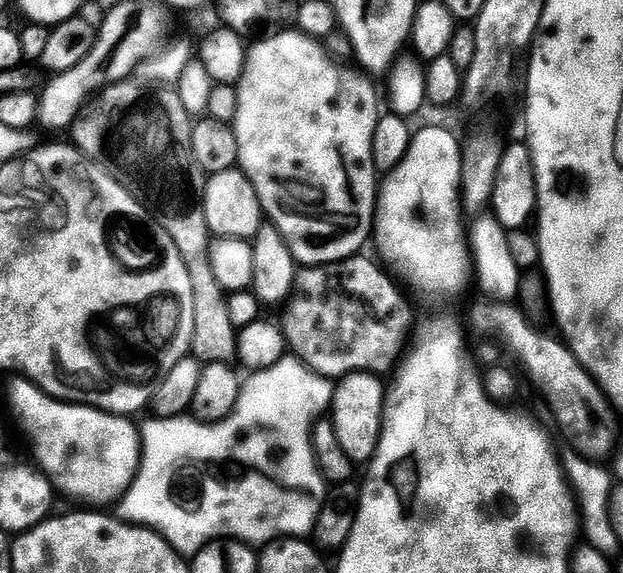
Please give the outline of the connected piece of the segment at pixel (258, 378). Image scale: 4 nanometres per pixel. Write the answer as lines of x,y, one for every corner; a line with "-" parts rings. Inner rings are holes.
285,356
280,362
265,370
258,370
249,373
243,379
238,404
234,412
230,412
228,418
220,422
198,422
189,421
185,430
168,430
169,423
163,418
149,417
149,422
139,427
140,433
140,468
132,481
132,486
126,491
124,497
119,499
119,517
133,526
146,526
156,534
161,534
181,556
194,556
202,547
209,542
217,540
235,540
247,542
253,548
263,548
269,542
282,538
304,538
311,535
316,529
316,522
319,519
320,510
326,501
324,486
326,479
320,473
320,464
316,460
316,451
312,449
312,431
314,423
320,414
329,409
332,404
332,391
334,389
333,379
324,378
316,374
305,362
295,356

